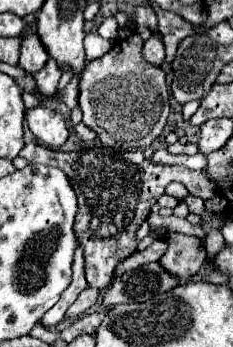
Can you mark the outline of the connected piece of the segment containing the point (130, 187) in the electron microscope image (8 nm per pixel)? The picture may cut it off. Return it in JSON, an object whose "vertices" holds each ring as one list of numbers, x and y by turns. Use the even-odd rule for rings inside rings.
{"vertices":[[26,145,20,151,30,163,42,163,62,169,72,189,78,195,78,217,76,217,76,239,84,249,86,259,86,281,88,287,96,287,100,291,108,289,114,279,114,269,120,261,132,255,138,247,136,231,150,215,152,205,164,195,164,189,172,181,180,181,186,185,190,195,200,197,202,201,212,199,216,195,214,185,206,179,202,171,190,171,182,165,154,165,144,157,142,151,106,151,102,147,84,149,74,153,62,153,58,149,50,149,44,145],[80,159,80,171,78,171]]}

